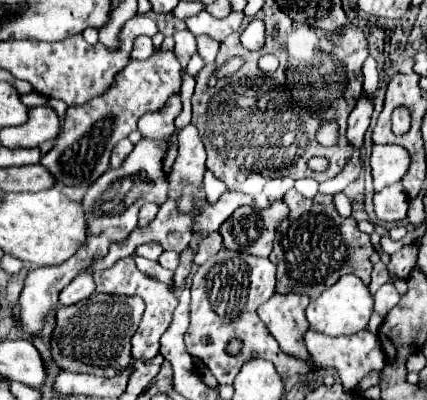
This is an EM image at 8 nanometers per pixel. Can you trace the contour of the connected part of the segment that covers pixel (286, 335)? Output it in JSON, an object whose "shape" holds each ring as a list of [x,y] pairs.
{"shape":[[[275,293],[268,302],[264,302],[258,310],[260,320],[266,324],[270,334],[278,340],[284,354],[296,356],[310,364],[310,372],[318,372],[318,368],[308,360],[308,350],[304,344],[304,334],[308,330],[308,320],[304,316],[310,298],[301,294]]]}

